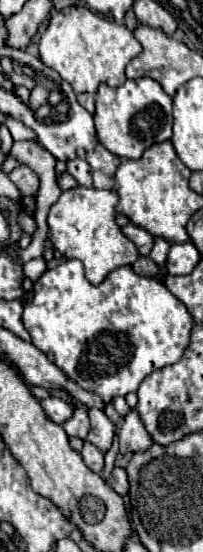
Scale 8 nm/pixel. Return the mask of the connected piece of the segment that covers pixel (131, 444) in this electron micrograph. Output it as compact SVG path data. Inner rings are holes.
M134 409L120 423L118 441L120 441L120 453L122 455L146 451L152 445L150 435L146 433L146 429L144 429L144 425L142 425L142 421Z

